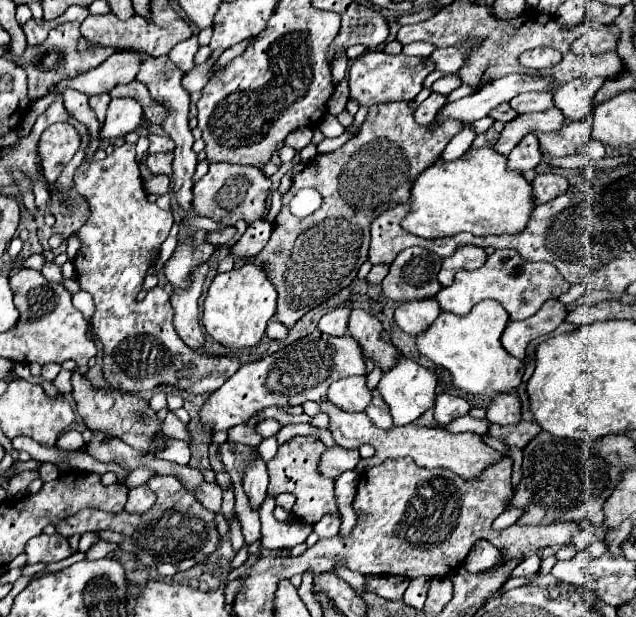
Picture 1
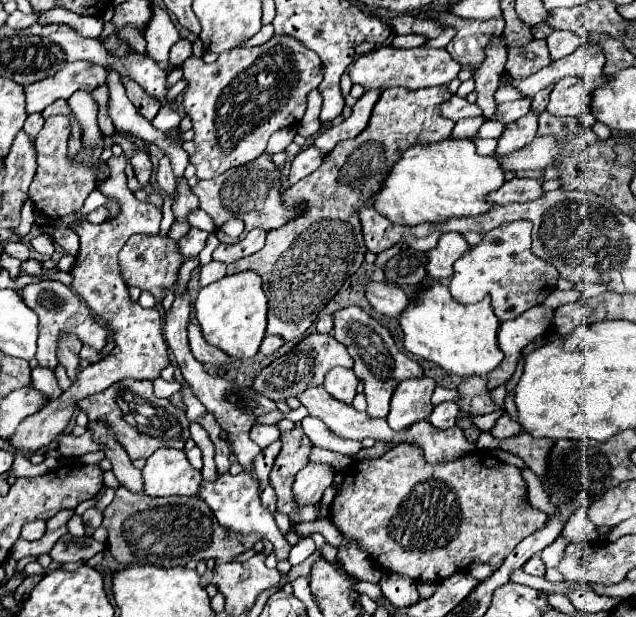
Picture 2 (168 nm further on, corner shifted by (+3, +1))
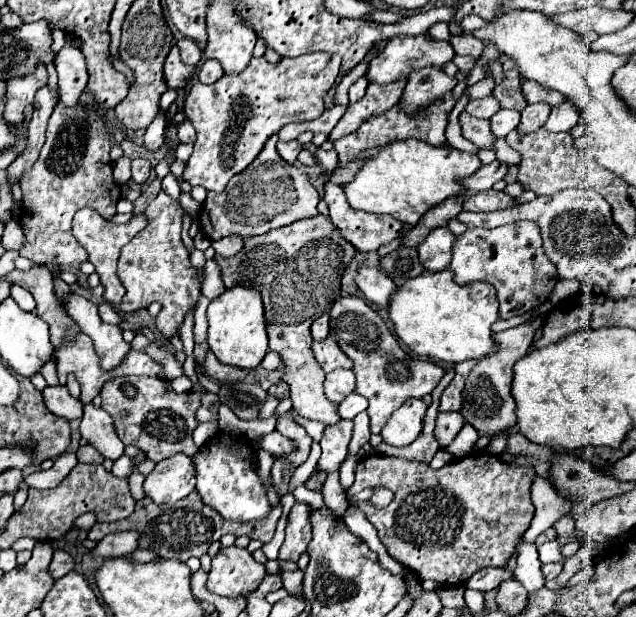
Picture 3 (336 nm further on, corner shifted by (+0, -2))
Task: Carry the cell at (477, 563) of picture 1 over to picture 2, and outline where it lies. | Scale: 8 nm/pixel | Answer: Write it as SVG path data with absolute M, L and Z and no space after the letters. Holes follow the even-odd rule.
M474 563L470 566L469 573L478 581L482 581L493 573L493 567L485 563Z

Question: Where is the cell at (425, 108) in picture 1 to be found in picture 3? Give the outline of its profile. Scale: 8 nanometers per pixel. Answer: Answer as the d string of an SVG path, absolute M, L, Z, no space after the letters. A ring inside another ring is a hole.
M461 112L459 124L461 124L463 136L471 140L475 146L485 148L485 150L495 150L495 136L491 132L489 120L479 120L479 118L469 116L467 112Z

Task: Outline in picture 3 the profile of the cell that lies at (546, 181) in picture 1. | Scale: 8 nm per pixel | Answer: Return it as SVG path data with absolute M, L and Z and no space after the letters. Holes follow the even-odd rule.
M495 190L475 192L463 202L463 210L469 210L469 212L493 212L509 206L515 206L513 198L507 196L505 192L495 192Z

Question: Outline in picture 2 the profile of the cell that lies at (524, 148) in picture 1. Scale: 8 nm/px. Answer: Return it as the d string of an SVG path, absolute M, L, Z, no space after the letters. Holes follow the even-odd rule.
M534 113L524 115L516 123L512 123L508 131L504 131L504 135L498 141L496 155L508 157L514 151L520 151L524 145L528 145L536 137L536 129L538 129L538 117Z

